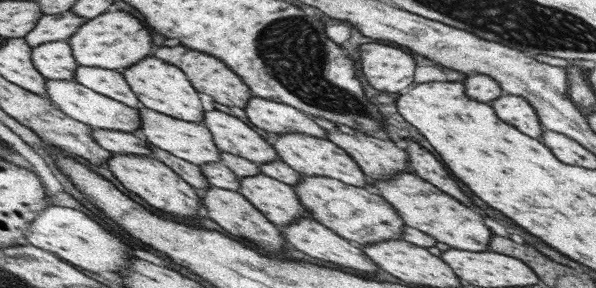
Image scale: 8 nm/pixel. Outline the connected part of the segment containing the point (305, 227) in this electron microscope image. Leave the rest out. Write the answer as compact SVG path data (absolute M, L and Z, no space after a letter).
M299 218L289 226L281 228L285 240L293 244L293 248L327 262L333 262L343 268L353 268L361 272L375 272L379 270L375 262L371 262L359 248L351 246L351 242L343 240L323 224L311 218Z

